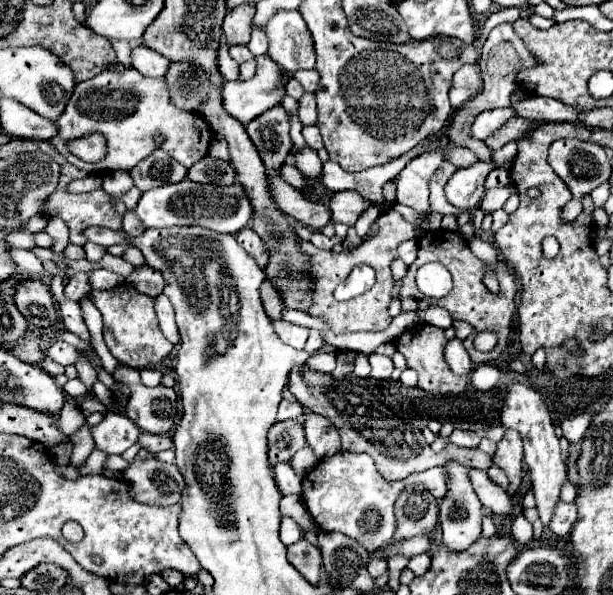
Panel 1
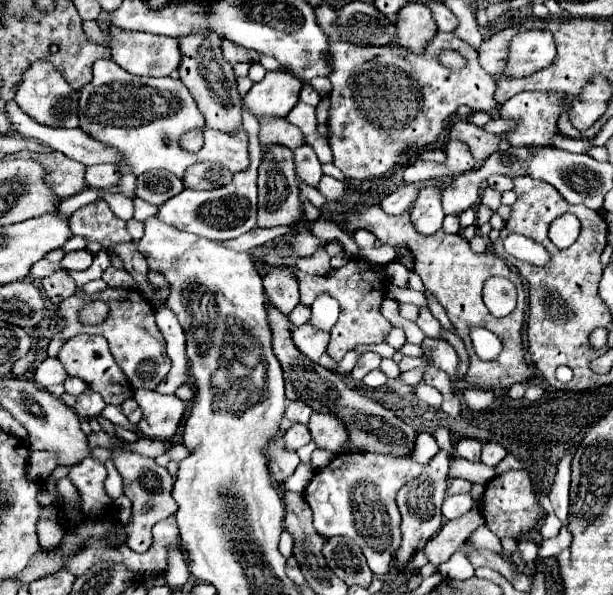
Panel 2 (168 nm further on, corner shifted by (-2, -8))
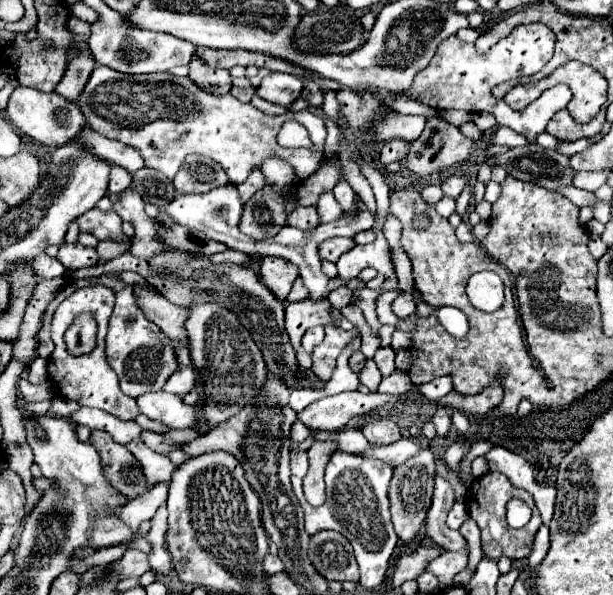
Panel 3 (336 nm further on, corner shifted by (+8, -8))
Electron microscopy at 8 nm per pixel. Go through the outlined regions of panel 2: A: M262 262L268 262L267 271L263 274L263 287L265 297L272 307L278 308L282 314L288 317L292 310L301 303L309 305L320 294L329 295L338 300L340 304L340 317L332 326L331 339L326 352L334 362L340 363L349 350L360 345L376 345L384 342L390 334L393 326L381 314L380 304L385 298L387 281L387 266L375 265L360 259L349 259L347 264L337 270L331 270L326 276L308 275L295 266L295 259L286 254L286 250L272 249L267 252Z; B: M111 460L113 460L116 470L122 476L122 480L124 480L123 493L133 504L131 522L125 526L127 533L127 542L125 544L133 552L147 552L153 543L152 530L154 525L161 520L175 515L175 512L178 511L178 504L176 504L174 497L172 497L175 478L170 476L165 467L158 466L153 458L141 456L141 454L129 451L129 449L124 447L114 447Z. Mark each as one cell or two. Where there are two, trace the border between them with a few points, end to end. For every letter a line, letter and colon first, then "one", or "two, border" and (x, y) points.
A: two, border (268, 267), (287, 265), (295, 273), (298, 280), (300, 302)
B: one

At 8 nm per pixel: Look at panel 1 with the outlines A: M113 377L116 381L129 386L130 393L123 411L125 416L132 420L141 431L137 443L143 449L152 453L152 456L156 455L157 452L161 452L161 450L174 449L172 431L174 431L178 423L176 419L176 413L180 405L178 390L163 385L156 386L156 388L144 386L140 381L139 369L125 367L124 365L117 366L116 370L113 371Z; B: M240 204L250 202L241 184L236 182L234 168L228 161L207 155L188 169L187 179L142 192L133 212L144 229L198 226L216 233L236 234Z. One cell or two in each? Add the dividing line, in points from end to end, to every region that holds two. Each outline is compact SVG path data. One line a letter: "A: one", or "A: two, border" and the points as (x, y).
A: two, border (141, 433), (156, 434), (171, 434)
B: two, border (187, 179), (193, 182), (212, 183), (214, 185), (229, 185), (236, 182)

